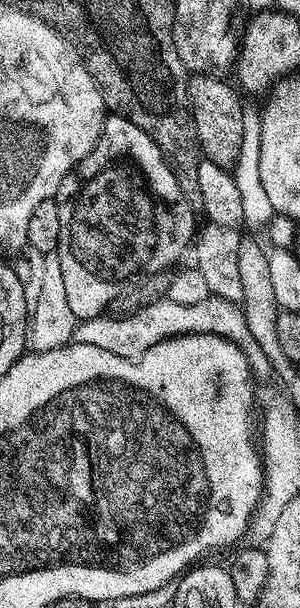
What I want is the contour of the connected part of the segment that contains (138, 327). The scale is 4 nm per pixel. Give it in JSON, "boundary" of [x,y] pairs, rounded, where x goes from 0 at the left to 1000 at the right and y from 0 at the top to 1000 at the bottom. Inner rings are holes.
{"boundary":[[[707,484],[677,497],[650,497],[650,503],[610,503],[600,497],[570,497],[553,490],[530,497],[503,497],[503,503],[477,503],[463,516],[400,523],[340,516],[300,526],[273,526],[243,546],[243,559],[260,566],[330,569],[330,576],[357,576],[397,589],[457,592],[480,579],[503,576],[503,569],[567,559],[573,553],[630,553],[640,546],[753,553],[763,559],[780,559],[833,590],[847,620],[867,622],[897,610],[897,604],[873,597],[863,566],[823,539],[807,508]]]}

